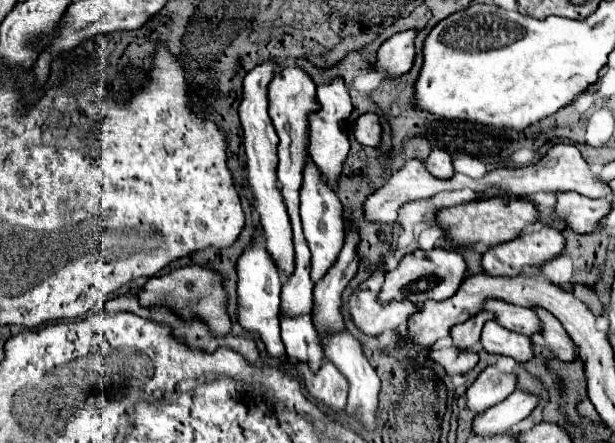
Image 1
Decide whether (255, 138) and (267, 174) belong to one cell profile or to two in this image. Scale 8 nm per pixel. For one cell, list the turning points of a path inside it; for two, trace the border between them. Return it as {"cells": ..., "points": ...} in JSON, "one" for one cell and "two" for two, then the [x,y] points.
{"cells":"one","points":[[265,156]]}

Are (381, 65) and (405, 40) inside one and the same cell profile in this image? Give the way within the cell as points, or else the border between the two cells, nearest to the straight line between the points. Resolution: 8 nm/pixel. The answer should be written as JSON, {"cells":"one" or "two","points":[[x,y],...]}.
{"cells":"one","points":[[398,53]]}

